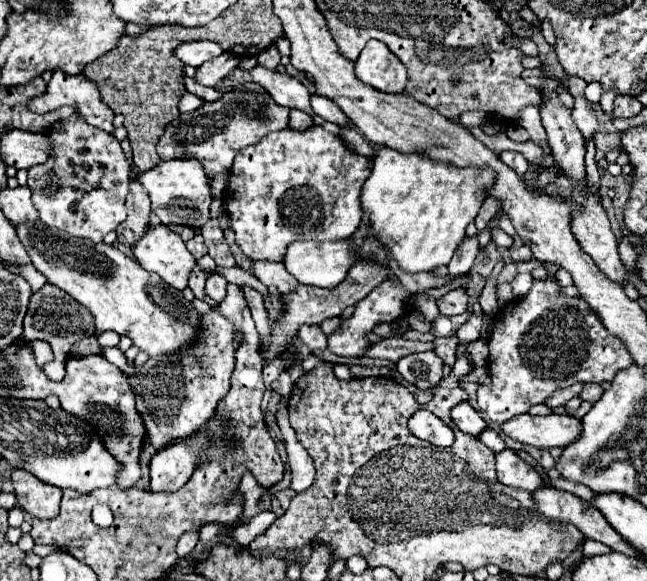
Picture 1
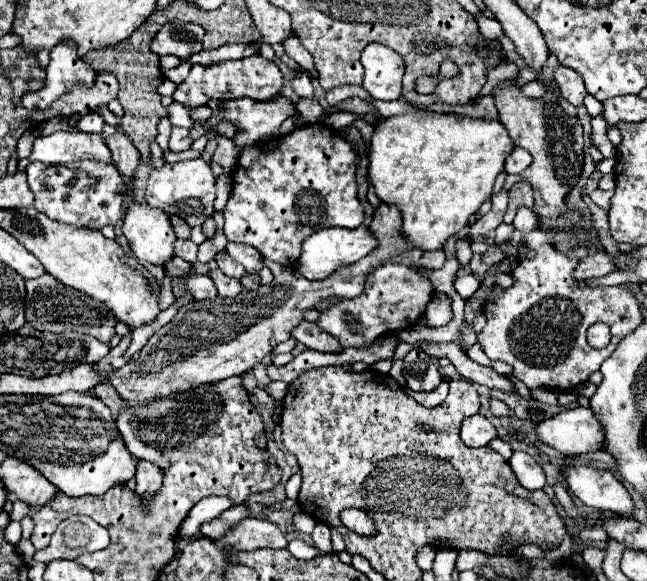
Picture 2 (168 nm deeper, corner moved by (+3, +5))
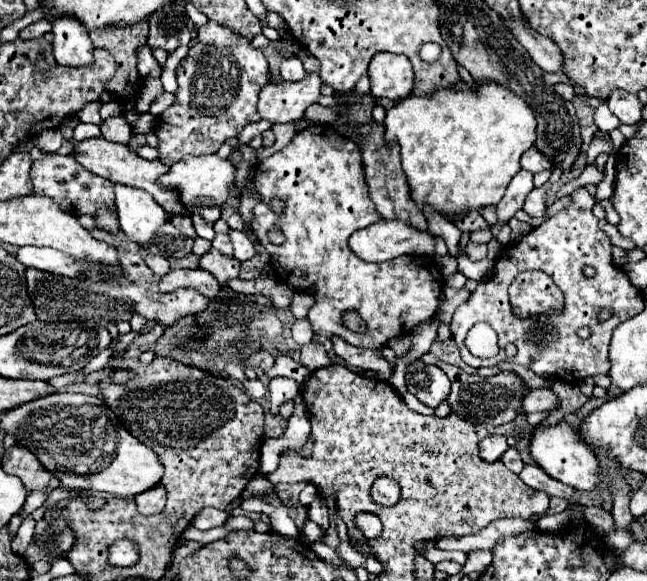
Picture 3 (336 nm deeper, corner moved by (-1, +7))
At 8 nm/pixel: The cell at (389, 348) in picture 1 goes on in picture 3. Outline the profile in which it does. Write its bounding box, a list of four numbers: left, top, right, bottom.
[521,388,559,412]

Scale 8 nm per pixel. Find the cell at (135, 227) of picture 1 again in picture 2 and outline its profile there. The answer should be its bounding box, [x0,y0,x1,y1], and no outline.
[105,124,141,184]

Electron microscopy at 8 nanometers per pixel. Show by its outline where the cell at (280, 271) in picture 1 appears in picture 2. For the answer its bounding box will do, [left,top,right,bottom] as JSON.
[227,242,263,272]

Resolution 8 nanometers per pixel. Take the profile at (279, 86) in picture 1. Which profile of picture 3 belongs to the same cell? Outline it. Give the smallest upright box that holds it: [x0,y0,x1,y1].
[155,22,271,166]

